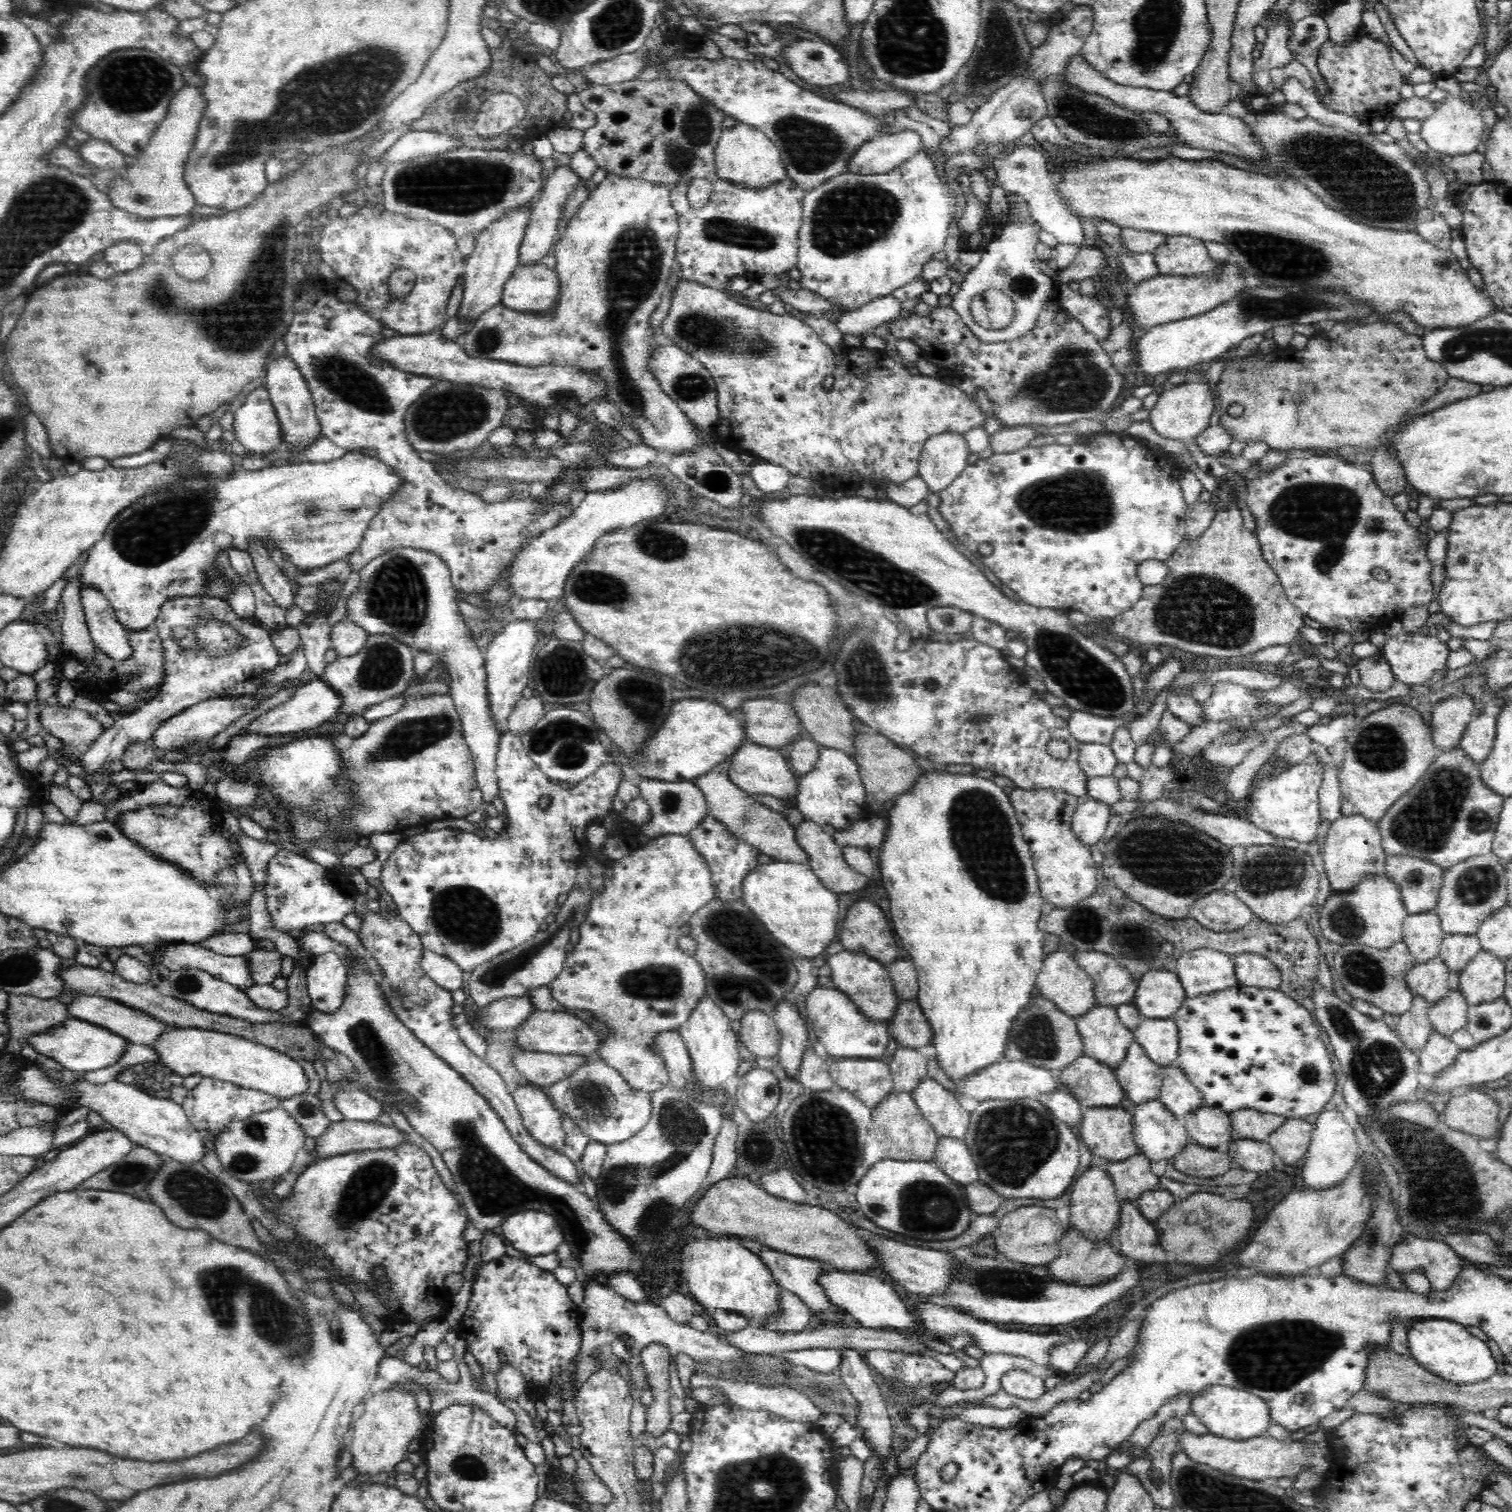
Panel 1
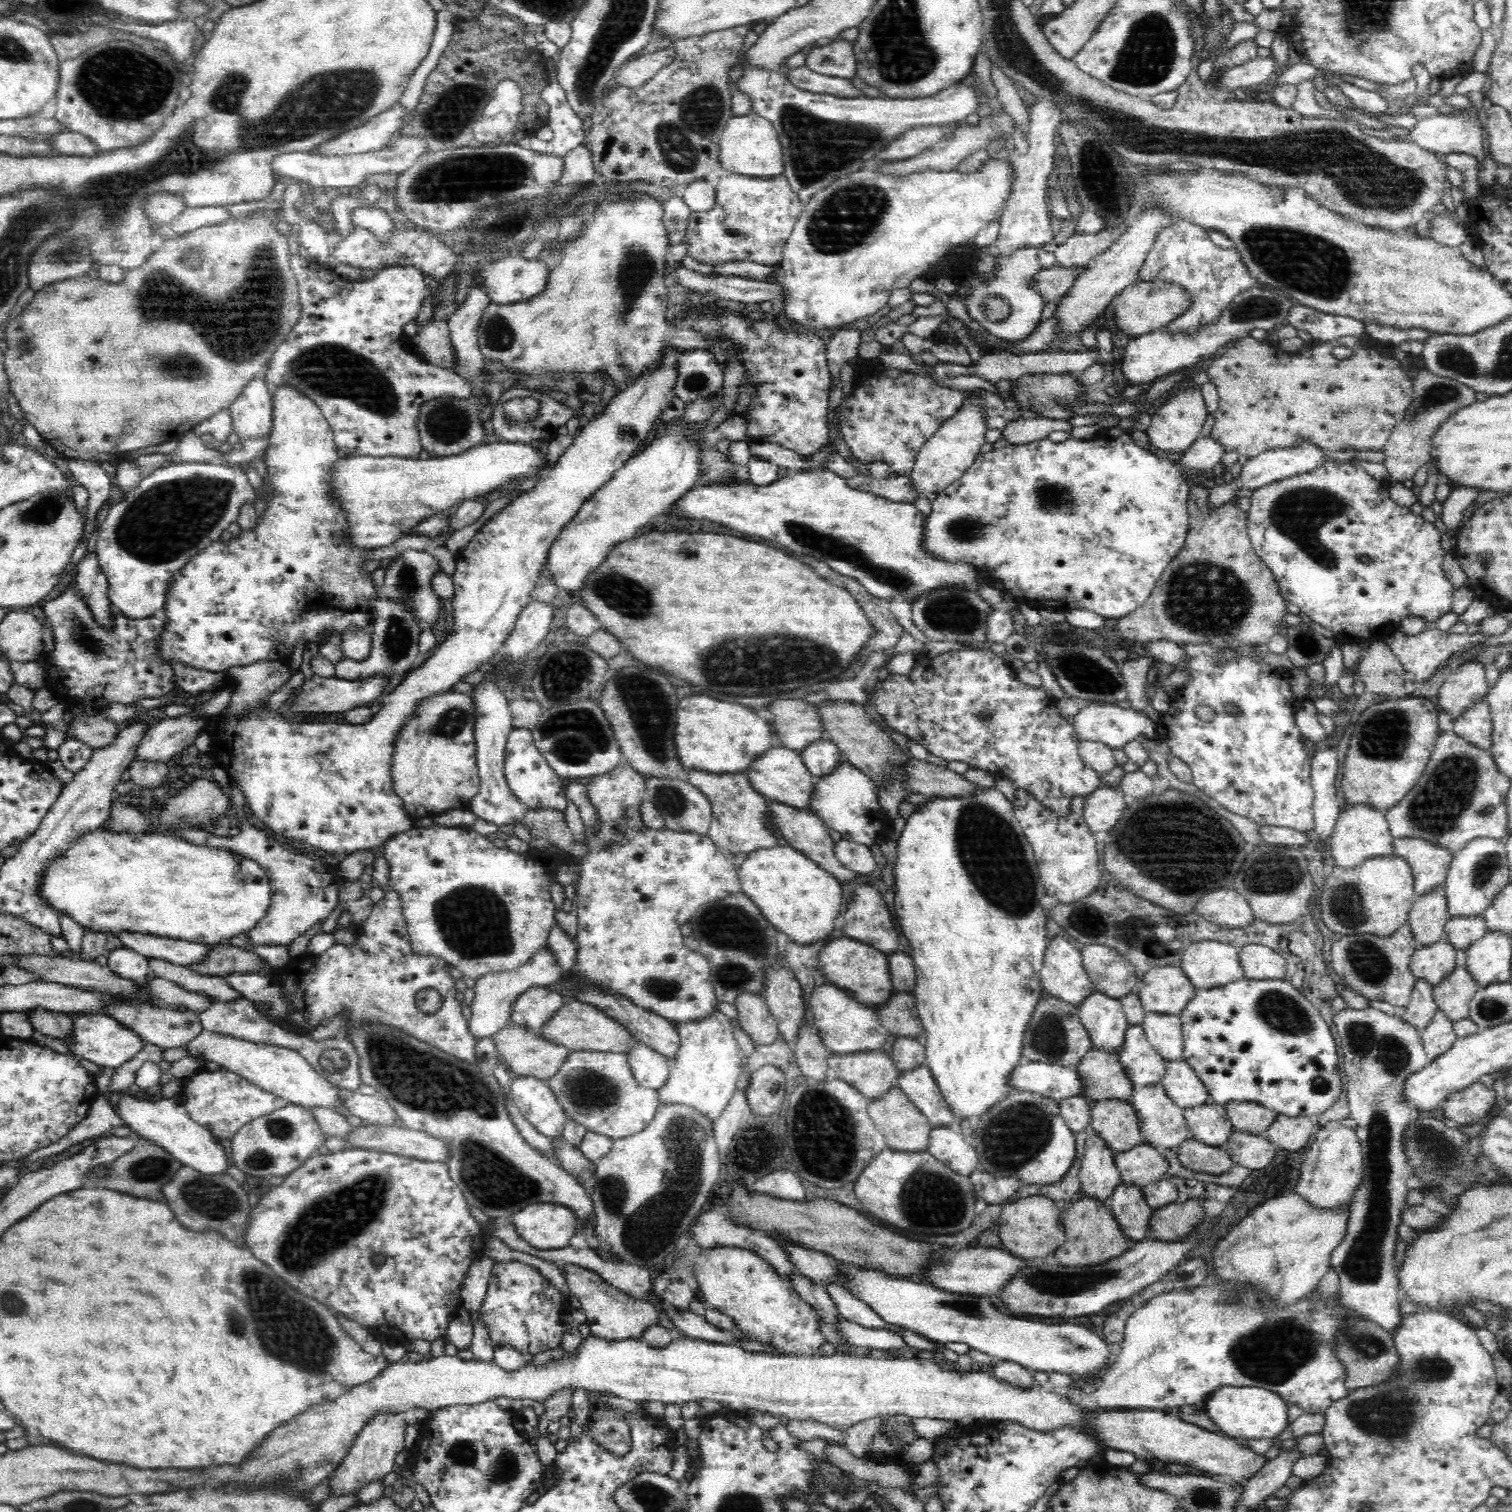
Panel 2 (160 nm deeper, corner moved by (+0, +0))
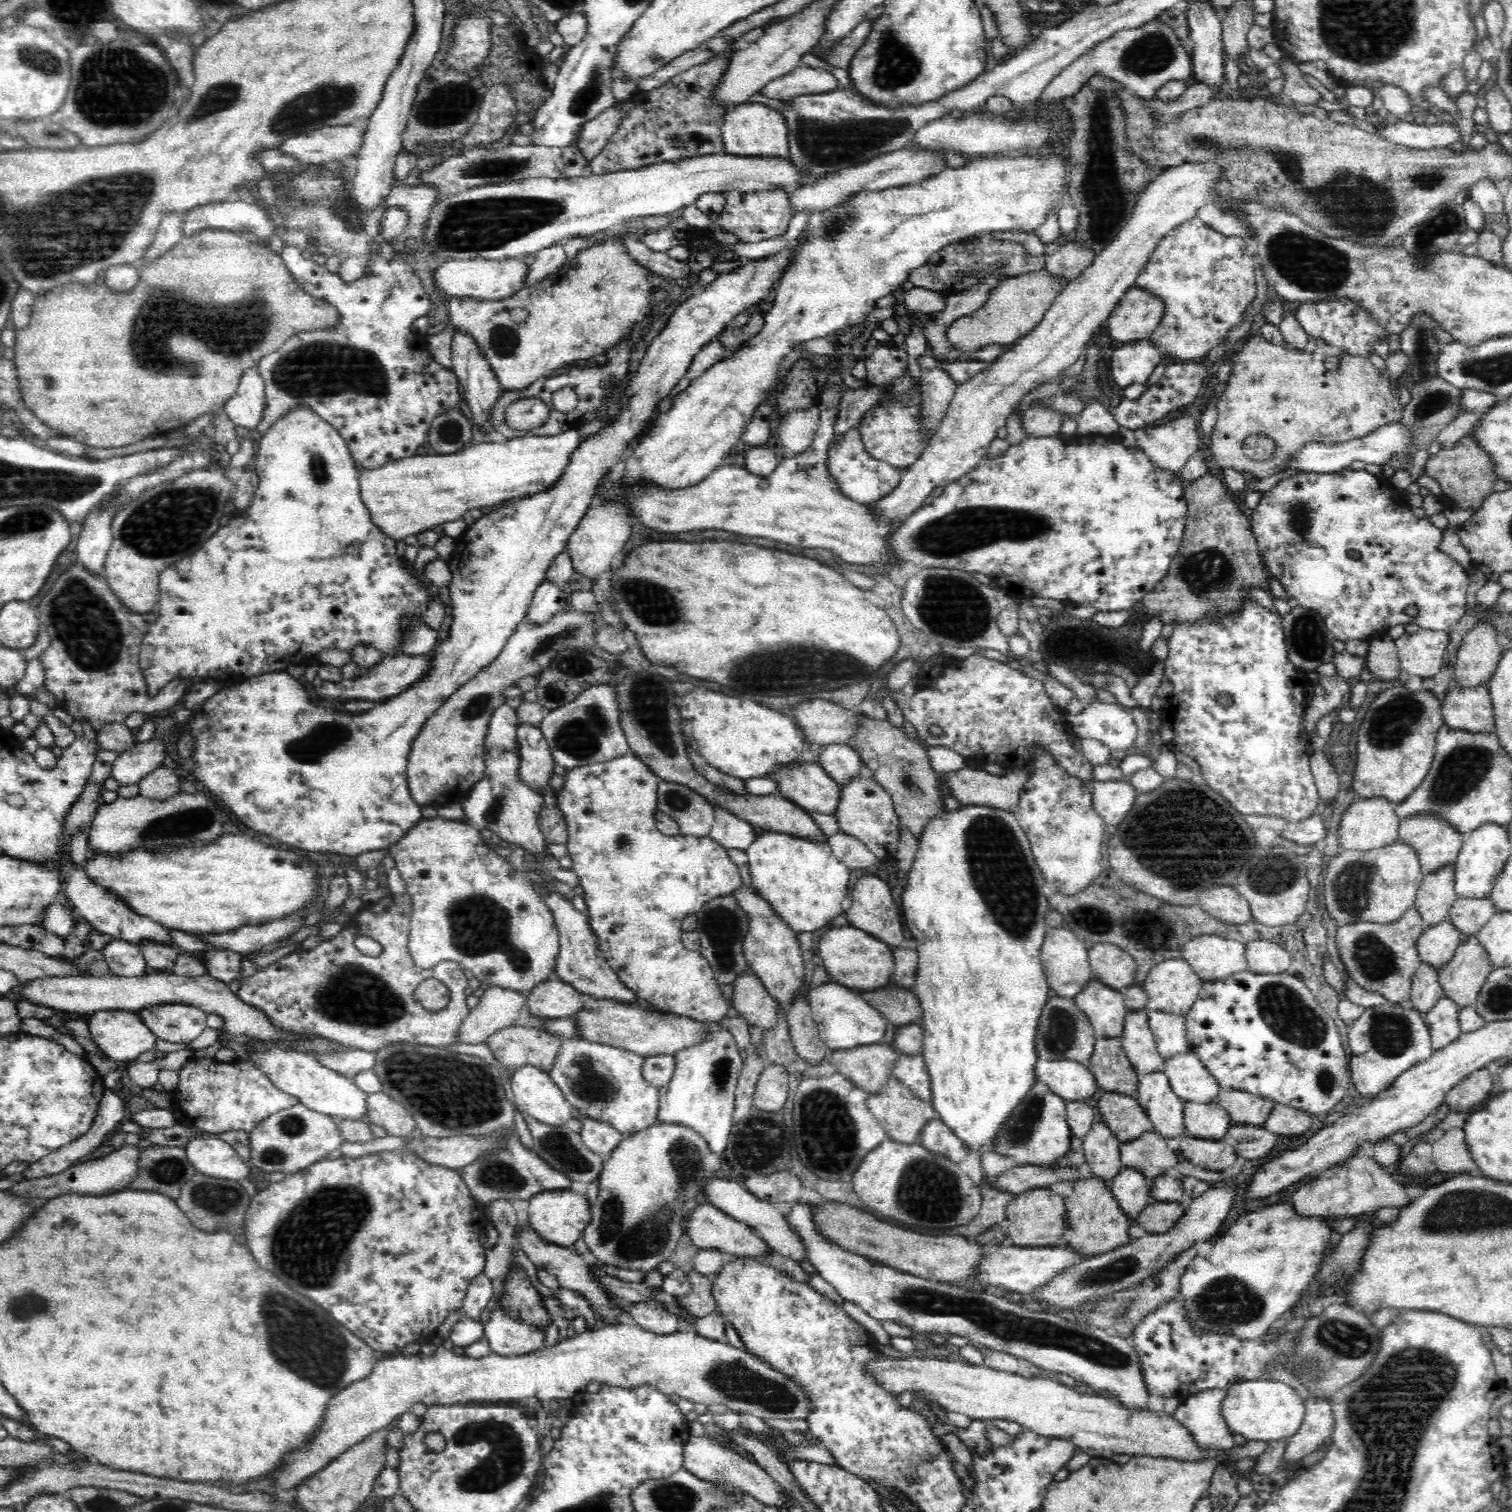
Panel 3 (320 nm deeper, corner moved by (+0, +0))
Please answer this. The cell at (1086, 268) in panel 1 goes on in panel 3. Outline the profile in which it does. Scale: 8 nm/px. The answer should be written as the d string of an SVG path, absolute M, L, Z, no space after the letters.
M1045 268L1017 277L1007 277L993 286L987 301L978 310L950 324L946 330L946 339L956 350L969 355L990 344L1012 344L1038 326L1066 284L1068 282L1052 276Z

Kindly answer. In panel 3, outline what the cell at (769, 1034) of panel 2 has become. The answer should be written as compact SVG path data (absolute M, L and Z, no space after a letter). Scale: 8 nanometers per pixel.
M754 971L742 974L733 980L731 1006L739 1016L746 1018L748 1024L762 1030L773 1028L776 1024L777 1002L762 984Z

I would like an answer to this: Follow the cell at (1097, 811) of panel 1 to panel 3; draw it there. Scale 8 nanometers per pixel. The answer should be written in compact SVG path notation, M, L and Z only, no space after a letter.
M1128 780L1095 781L1092 784L1092 807L1109 829L1116 829L1132 810L1138 791Z

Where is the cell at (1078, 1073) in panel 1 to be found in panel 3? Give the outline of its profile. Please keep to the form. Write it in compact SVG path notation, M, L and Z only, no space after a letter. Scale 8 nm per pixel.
M1097 1037L1094 1052L1087 1068L1095 1077L1100 1092L1114 1092L1133 1097L1137 1093L1139 1079L1119 1038Z

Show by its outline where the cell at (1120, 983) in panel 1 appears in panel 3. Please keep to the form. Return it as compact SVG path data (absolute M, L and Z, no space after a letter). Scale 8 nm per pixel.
M1094 943L1089 946L1088 961L1093 978L1114 990L1122 991L1137 984L1134 957L1122 951L1122 947L1118 948L1108 943Z

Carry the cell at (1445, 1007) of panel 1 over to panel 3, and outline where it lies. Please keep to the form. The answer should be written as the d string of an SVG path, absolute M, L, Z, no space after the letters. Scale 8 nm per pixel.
M1468 935L1466 942L1458 945L1453 958L1442 967L1438 967L1438 980L1446 998L1454 1000L1460 1007L1474 1007L1480 989L1484 986L1488 975L1493 971L1490 959L1487 958L1486 950L1478 943L1476 935Z

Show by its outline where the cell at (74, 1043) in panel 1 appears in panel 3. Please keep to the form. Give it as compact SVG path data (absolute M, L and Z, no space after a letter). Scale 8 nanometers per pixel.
M137 1011L95 1012L87 1023L90 1036L98 1045L98 1050L102 1051L106 1058L120 1060L120 1062L134 1061L134 1058L138 1058L143 1052L154 1049L159 1039L150 1028L146 1027L146 1023L142 1022Z

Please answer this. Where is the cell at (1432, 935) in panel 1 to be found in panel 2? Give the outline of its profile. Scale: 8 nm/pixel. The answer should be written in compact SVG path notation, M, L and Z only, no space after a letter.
M1440 886L1426 895L1418 895L1408 914L1408 925L1418 947L1426 947L1445 938L1447 911L1446 891Z

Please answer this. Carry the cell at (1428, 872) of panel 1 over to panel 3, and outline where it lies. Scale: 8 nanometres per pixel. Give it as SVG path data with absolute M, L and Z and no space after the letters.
M1432 813L1415 814L1400 821L1398 828L1398 841L1406 843L1414 849L1418 855L1418 862L1423 871L1423 875L1433 875L1434 872L1441 871L1449 865L1455 864L1455 859L1462 848L1463 835L1450 823L1446 822Z

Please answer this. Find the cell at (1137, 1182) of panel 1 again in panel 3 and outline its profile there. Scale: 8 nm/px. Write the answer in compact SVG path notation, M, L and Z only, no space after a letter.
M1154 1131L1142 1134L1129 1143L1122 1143L1120 1156L1124 1167L1142 1172L1149 1180L1164 1175L1168 1168L1178 1164L1178 1152L1170 1150L1166 1138Z

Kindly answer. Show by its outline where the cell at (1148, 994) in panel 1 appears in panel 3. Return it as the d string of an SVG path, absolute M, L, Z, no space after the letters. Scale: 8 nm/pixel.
M1183 958L1163 960L1148 971L1146 978L1141 984L1147 996L1145 1008L1164 1010L1186 1016L1186 1013L1192 1008L1192 1004L1198 998L1198 994L1200 994L1200 989L1204 983L1205 980L1200 979L1198 974L1194 972L1194 969L1190 967L1190 964Z

